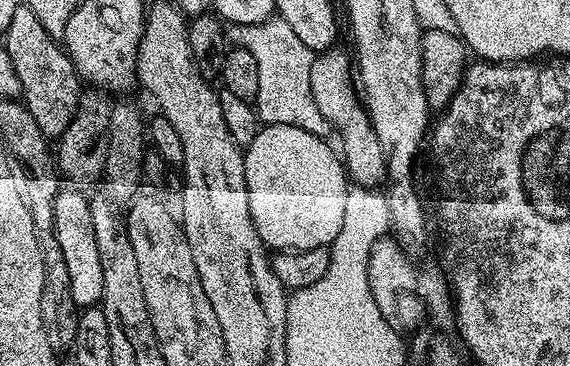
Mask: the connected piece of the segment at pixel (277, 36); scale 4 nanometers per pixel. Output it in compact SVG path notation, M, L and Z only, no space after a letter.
M273 18L260 24L233 24L227 29L226 36L233 45L250 50L254 62L258 62L258 94L254 107L261 125L298 126L298 130L306 130L315 136L329 135L330 126L322 118L322 110L314 106L314 94L310 90L310 66L314 54L302 46L285 20Z

